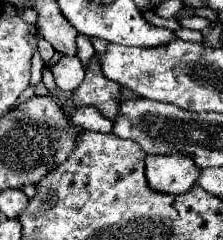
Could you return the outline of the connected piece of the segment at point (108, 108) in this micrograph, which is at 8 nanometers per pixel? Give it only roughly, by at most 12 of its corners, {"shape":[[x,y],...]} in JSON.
{"shape":[[93,56],[73,106],[95,106],[113,120],[119,112],[119,88],[107,80]]}

